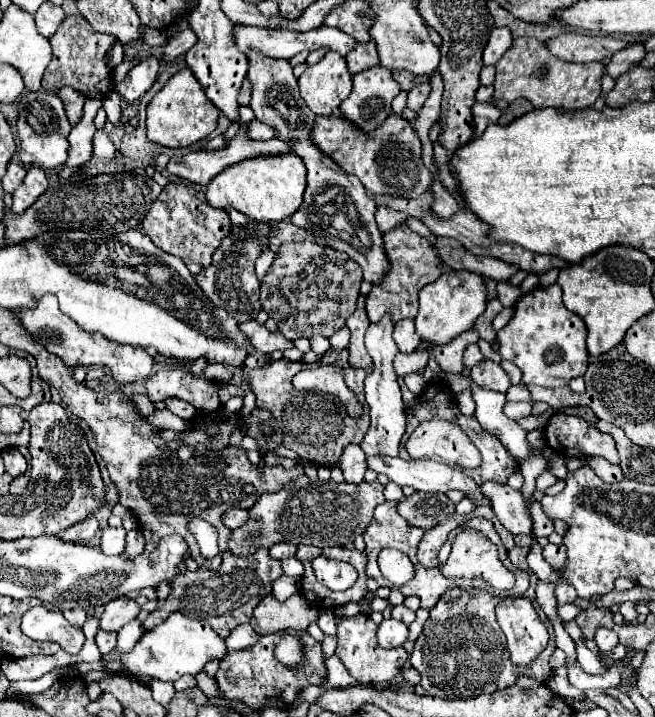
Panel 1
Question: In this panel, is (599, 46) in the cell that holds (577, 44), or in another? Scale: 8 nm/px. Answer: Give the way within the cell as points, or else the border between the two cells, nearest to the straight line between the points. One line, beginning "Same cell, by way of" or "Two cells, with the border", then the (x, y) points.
Same cell, by way of (580, 43)

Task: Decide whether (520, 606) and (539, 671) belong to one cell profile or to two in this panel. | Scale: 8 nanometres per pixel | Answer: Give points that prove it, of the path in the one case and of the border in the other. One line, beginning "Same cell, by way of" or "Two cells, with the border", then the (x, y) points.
Two cells, with the border (524, 668), (526, 666), (530, 666), (531, 662), (534, 661), (539, 655)

